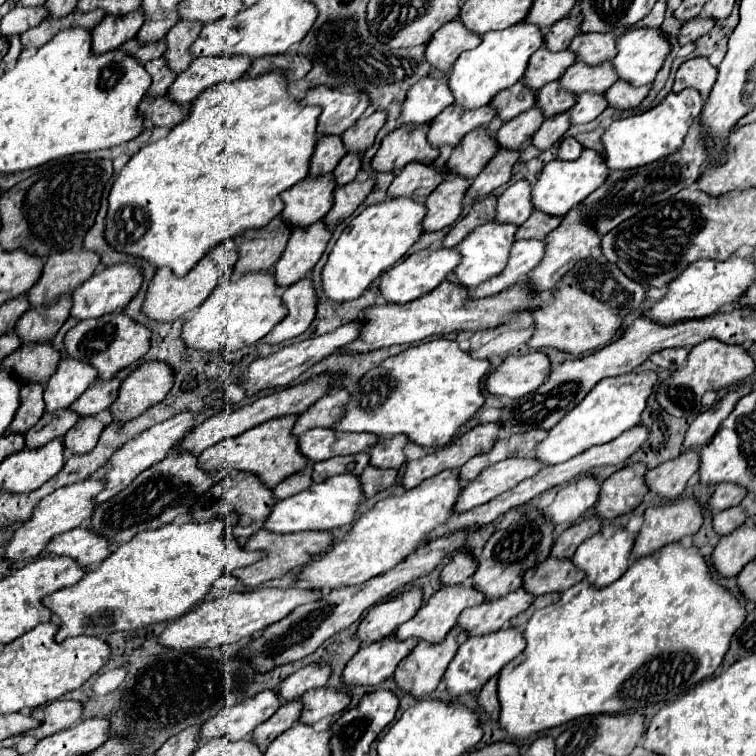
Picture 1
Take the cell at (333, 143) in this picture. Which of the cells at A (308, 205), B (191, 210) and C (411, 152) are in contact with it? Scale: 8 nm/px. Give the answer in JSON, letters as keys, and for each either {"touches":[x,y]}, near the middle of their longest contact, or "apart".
{"A":{"touches":[320,175]},"B":{"touches":[311,155]},"C":"apart"}

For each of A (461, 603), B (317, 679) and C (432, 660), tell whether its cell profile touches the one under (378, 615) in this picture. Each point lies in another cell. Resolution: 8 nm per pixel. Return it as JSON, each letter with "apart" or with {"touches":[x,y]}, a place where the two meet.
{"A":{"touches":[408,619]},"B":"apart","C":"apart"}

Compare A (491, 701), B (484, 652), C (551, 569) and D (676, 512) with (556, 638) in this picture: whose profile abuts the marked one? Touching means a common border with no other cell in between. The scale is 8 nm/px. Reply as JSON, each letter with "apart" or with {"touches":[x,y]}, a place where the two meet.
{"A":{"touches":[498,698]},"B":{"touches":[518,654]},"C":{"touches":[573,585]},"D":{"touches":[658,548]}}

